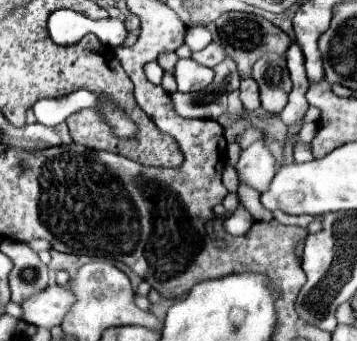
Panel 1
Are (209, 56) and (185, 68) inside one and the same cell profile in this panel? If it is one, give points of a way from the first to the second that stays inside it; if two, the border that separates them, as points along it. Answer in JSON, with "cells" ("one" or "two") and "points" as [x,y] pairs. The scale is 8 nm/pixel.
{"cells":"two","points":[[191,58],[194,59],[196,63],[204,65],[204,67],[213,68]]}

